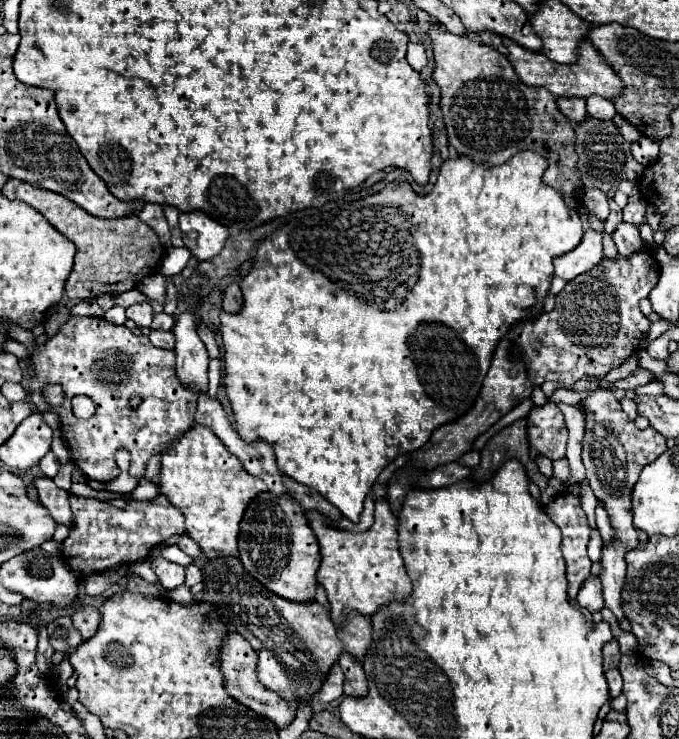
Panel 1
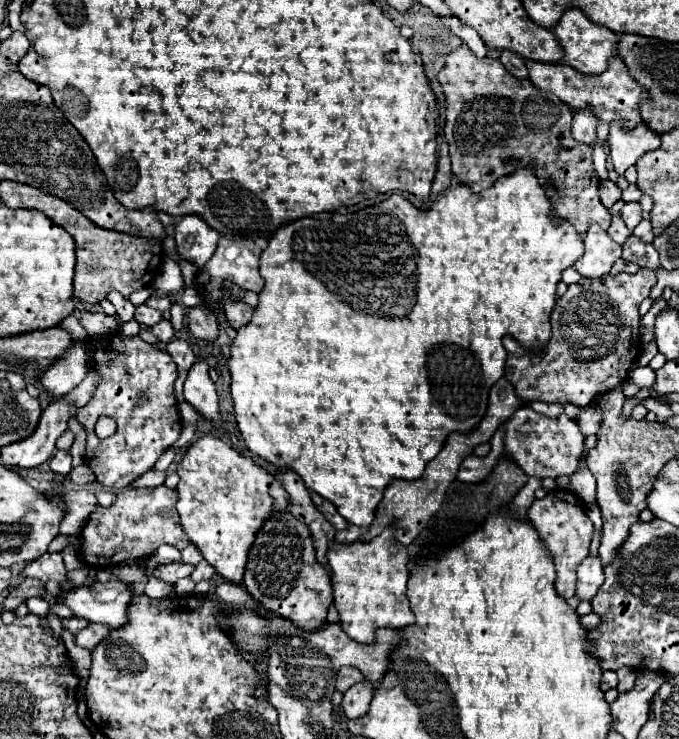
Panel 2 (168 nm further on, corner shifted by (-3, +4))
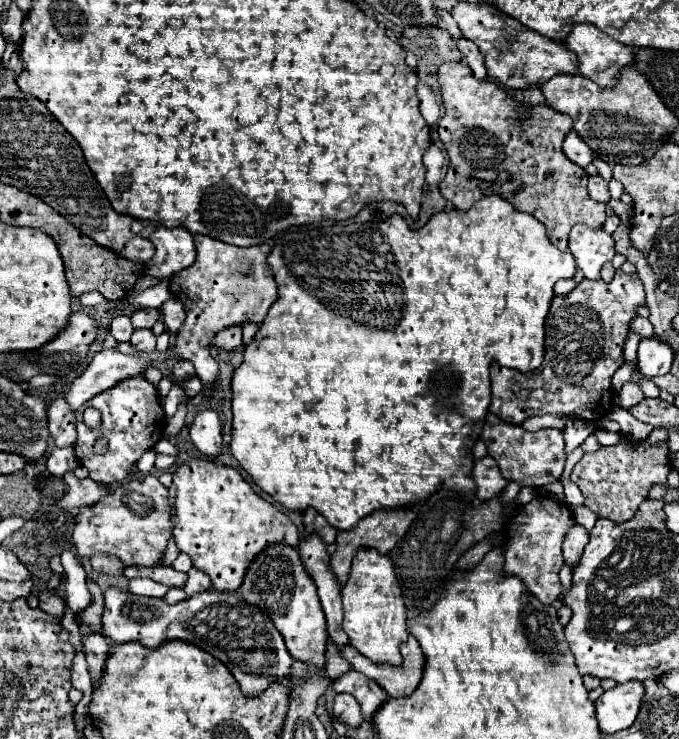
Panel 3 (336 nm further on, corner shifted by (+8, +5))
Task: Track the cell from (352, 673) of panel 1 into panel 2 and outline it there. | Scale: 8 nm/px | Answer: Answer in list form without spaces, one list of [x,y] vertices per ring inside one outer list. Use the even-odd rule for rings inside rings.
[[[365,679],[363,683],[357,683],[343,693],[341,707],[349,719],[357,719],[367,713],[371,697],[373,697],[373,685],[371,685],[371,681]]]

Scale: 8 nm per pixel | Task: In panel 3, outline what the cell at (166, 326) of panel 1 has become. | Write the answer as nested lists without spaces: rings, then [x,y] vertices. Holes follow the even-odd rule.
[[[134,330],[130,344],[136,350],[156,350],[156,336],[152,334],[152,330]]]

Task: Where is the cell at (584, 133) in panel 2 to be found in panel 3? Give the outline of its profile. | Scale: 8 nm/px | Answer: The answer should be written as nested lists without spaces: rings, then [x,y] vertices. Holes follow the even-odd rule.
[[[572,130],[566,140],[564,140],[564,154],[578,166],[586,168],[592,162],[592,150],[588,148],[588,144]]]

